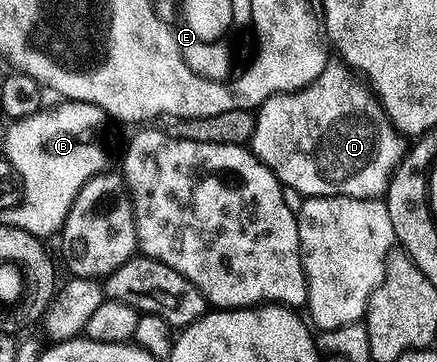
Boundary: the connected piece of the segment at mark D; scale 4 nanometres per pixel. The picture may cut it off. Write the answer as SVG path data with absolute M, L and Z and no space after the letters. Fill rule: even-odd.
M329 62L322 74L297 92L282 92L271 96L255 113L256 125L250 141L250 151L274 173L284 187L293 187L305 198L309 196L383 197L388 179L400 164L406 151L405 141L393 128L380 107L379 100L343 63Z

